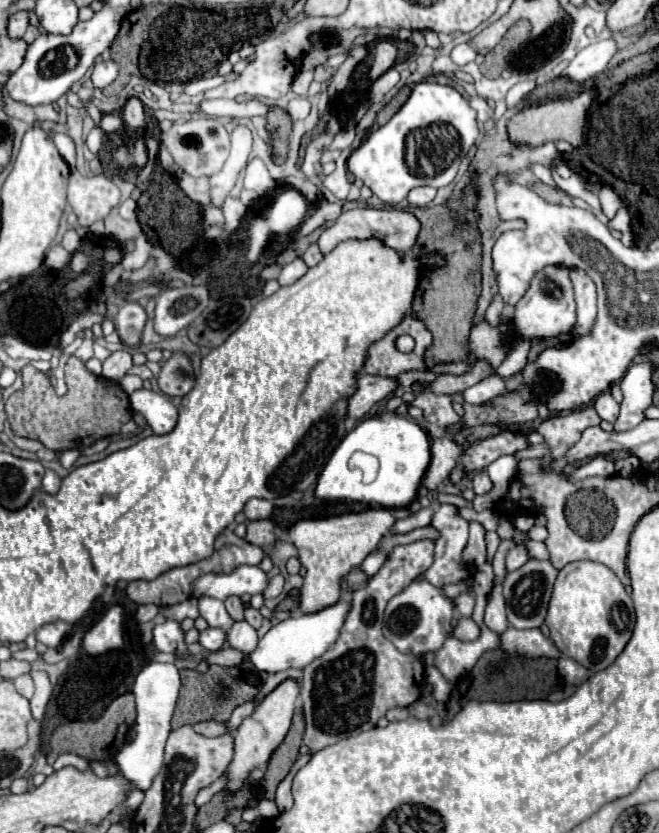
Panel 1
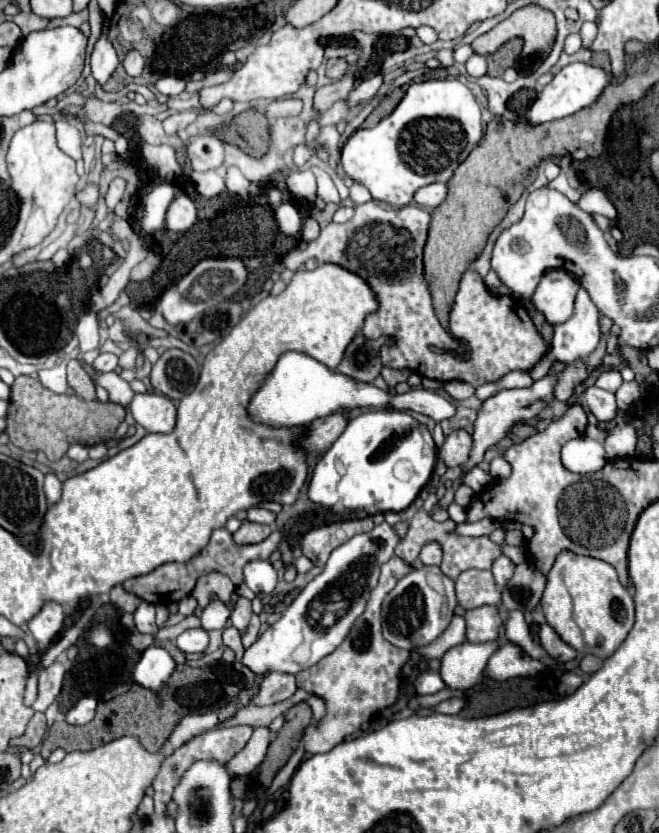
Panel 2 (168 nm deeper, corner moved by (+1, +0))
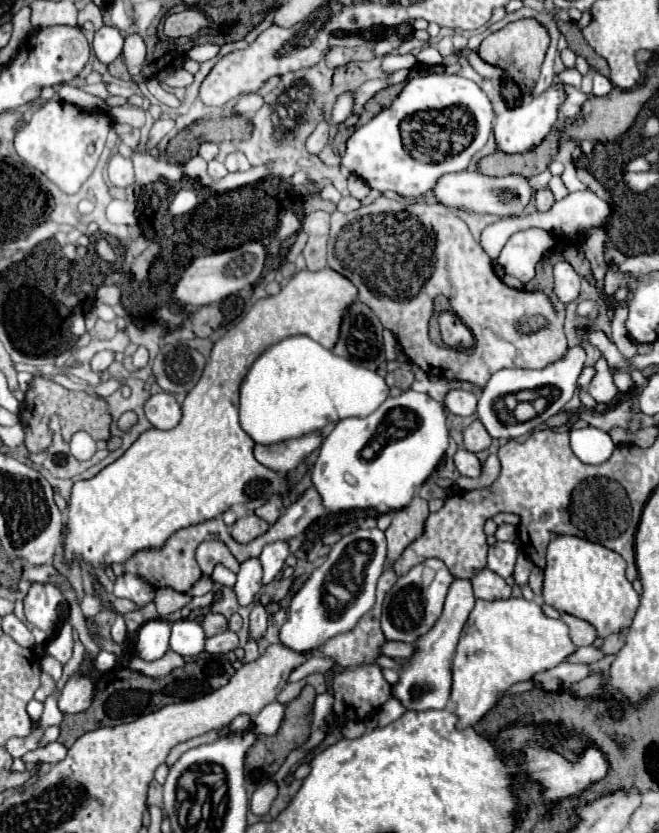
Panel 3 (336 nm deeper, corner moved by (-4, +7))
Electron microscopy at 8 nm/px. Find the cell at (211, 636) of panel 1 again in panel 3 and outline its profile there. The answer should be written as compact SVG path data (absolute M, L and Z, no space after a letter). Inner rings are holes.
M180 619L172 623L172 635L170 635L170 649L178 655L190 657L204 651L204 631L202 625L194 619Z

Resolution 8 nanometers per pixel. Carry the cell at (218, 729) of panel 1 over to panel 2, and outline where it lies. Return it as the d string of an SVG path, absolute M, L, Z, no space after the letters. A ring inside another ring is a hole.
M297 690L293 694L293 698L285 700L285 702L279 702L279 704L273 704L273 706L237 706L235 714L231 718L227 718L225 722L221 722L219 726L221 728L229 728L229 726L253 726L253 728L259 728L259 726L269 726L277 716L281 716L283 712L287 712L289 706L293 704L299 704L307 698L309 694L305 690Z

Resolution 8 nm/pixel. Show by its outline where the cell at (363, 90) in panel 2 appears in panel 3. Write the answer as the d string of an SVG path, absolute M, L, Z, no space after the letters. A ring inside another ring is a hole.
M386 55L382 61L382 69L386 73L394 73L398 69L412 69L416 65L414 55Z

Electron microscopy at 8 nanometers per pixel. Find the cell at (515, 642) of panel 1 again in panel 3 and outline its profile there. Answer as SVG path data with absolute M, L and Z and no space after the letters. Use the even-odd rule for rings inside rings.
M564 613L562 619L564 619L566 625L570 627L570 639L574 641L576 647L592 645L594 639L598 637L598 635L596 635L596 629L594 629L588 621L578 619L578 617L574 617L574 615L568 615L568 613Z

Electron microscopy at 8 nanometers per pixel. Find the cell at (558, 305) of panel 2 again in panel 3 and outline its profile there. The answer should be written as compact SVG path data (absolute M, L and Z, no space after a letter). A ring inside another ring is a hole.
M560 261L554 265L554 293L564 301L576 301L580 293L580 275L572 269L570 263Z

